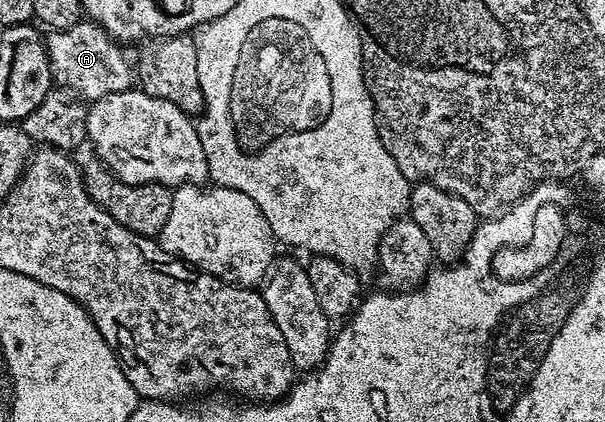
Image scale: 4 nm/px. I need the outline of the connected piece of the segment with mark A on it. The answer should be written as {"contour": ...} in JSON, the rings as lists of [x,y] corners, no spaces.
{"contour":[[[82,20],[72,28],[50,31],[45,41],[54,81],[62,87],[72,88],[88,101],[128,90],[134,85],[135,68],[132,61],[130,64],[121,50],[122,45],[99,23]]]}

